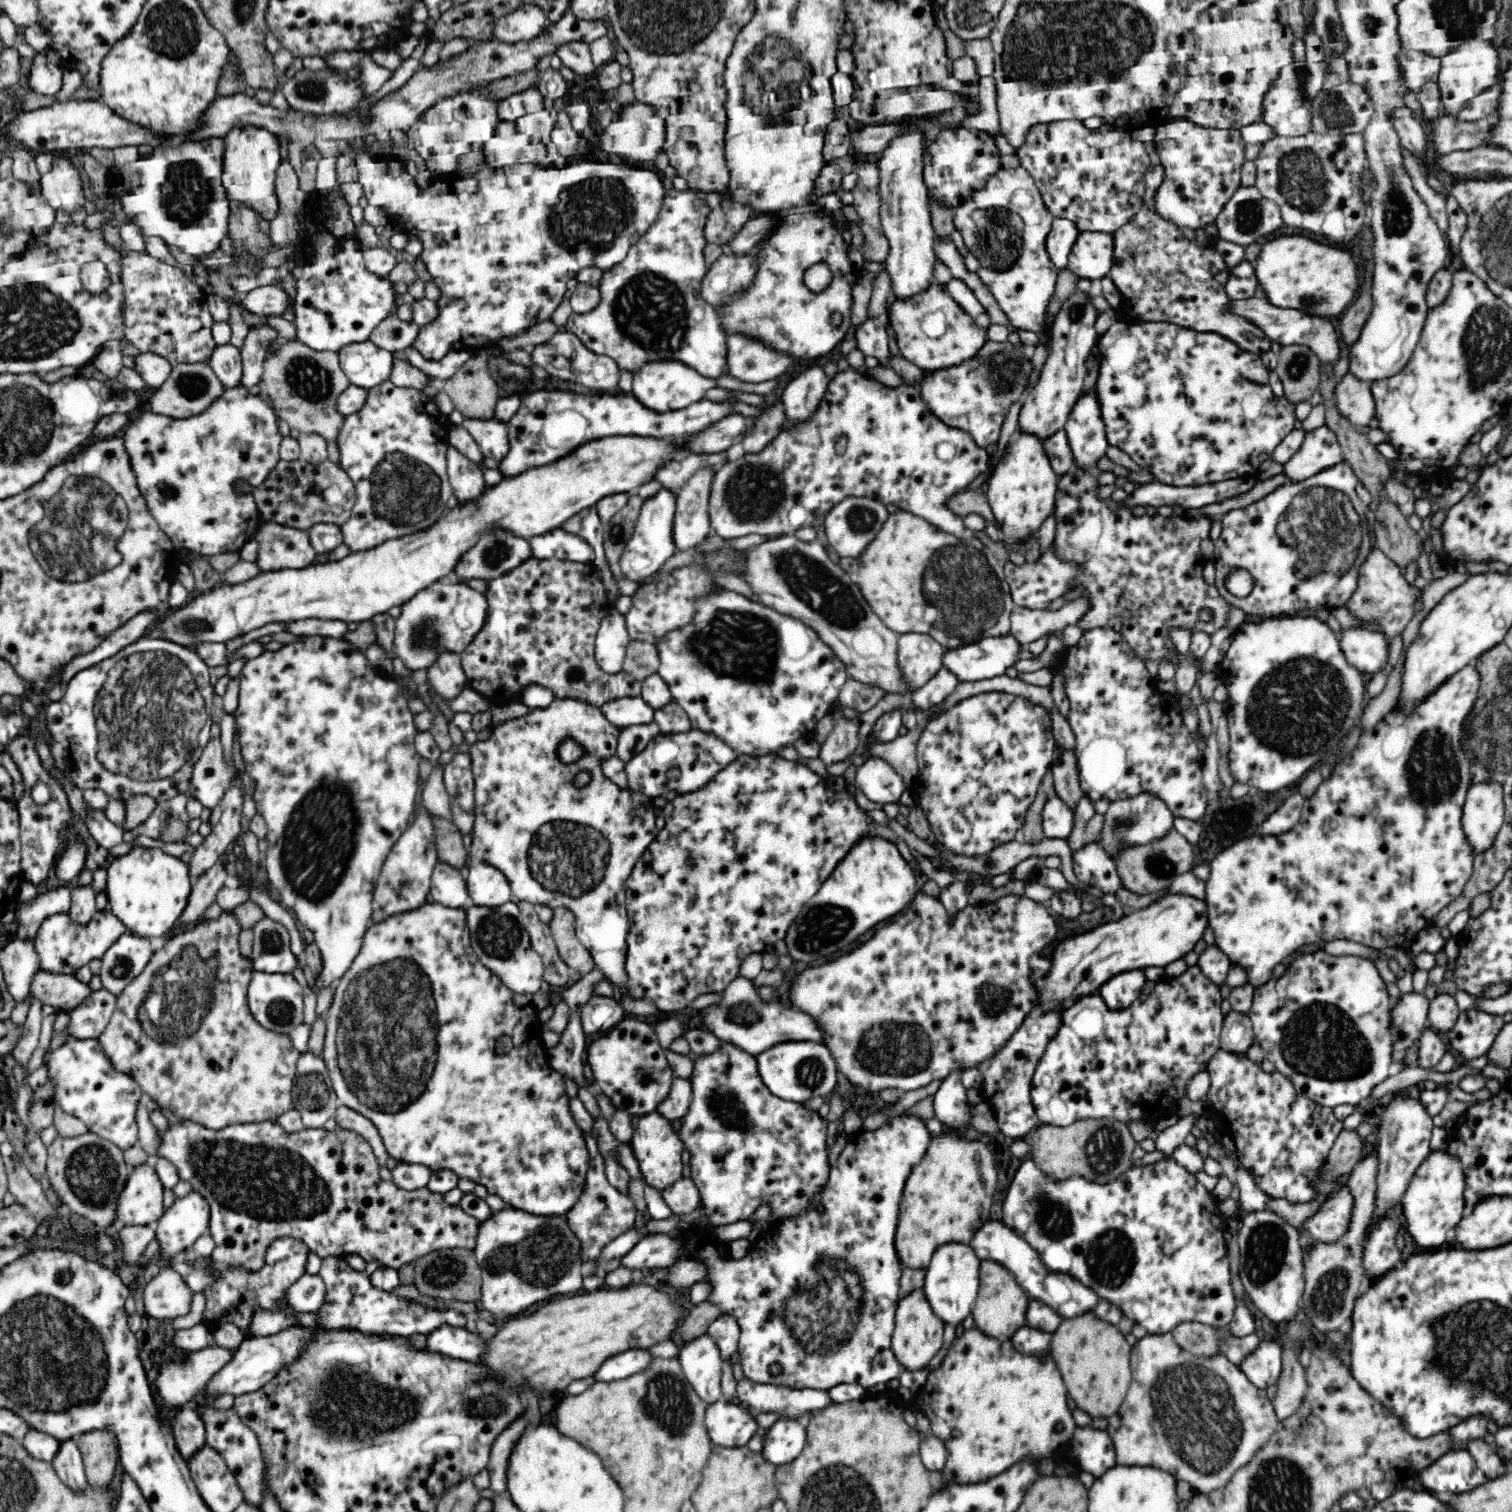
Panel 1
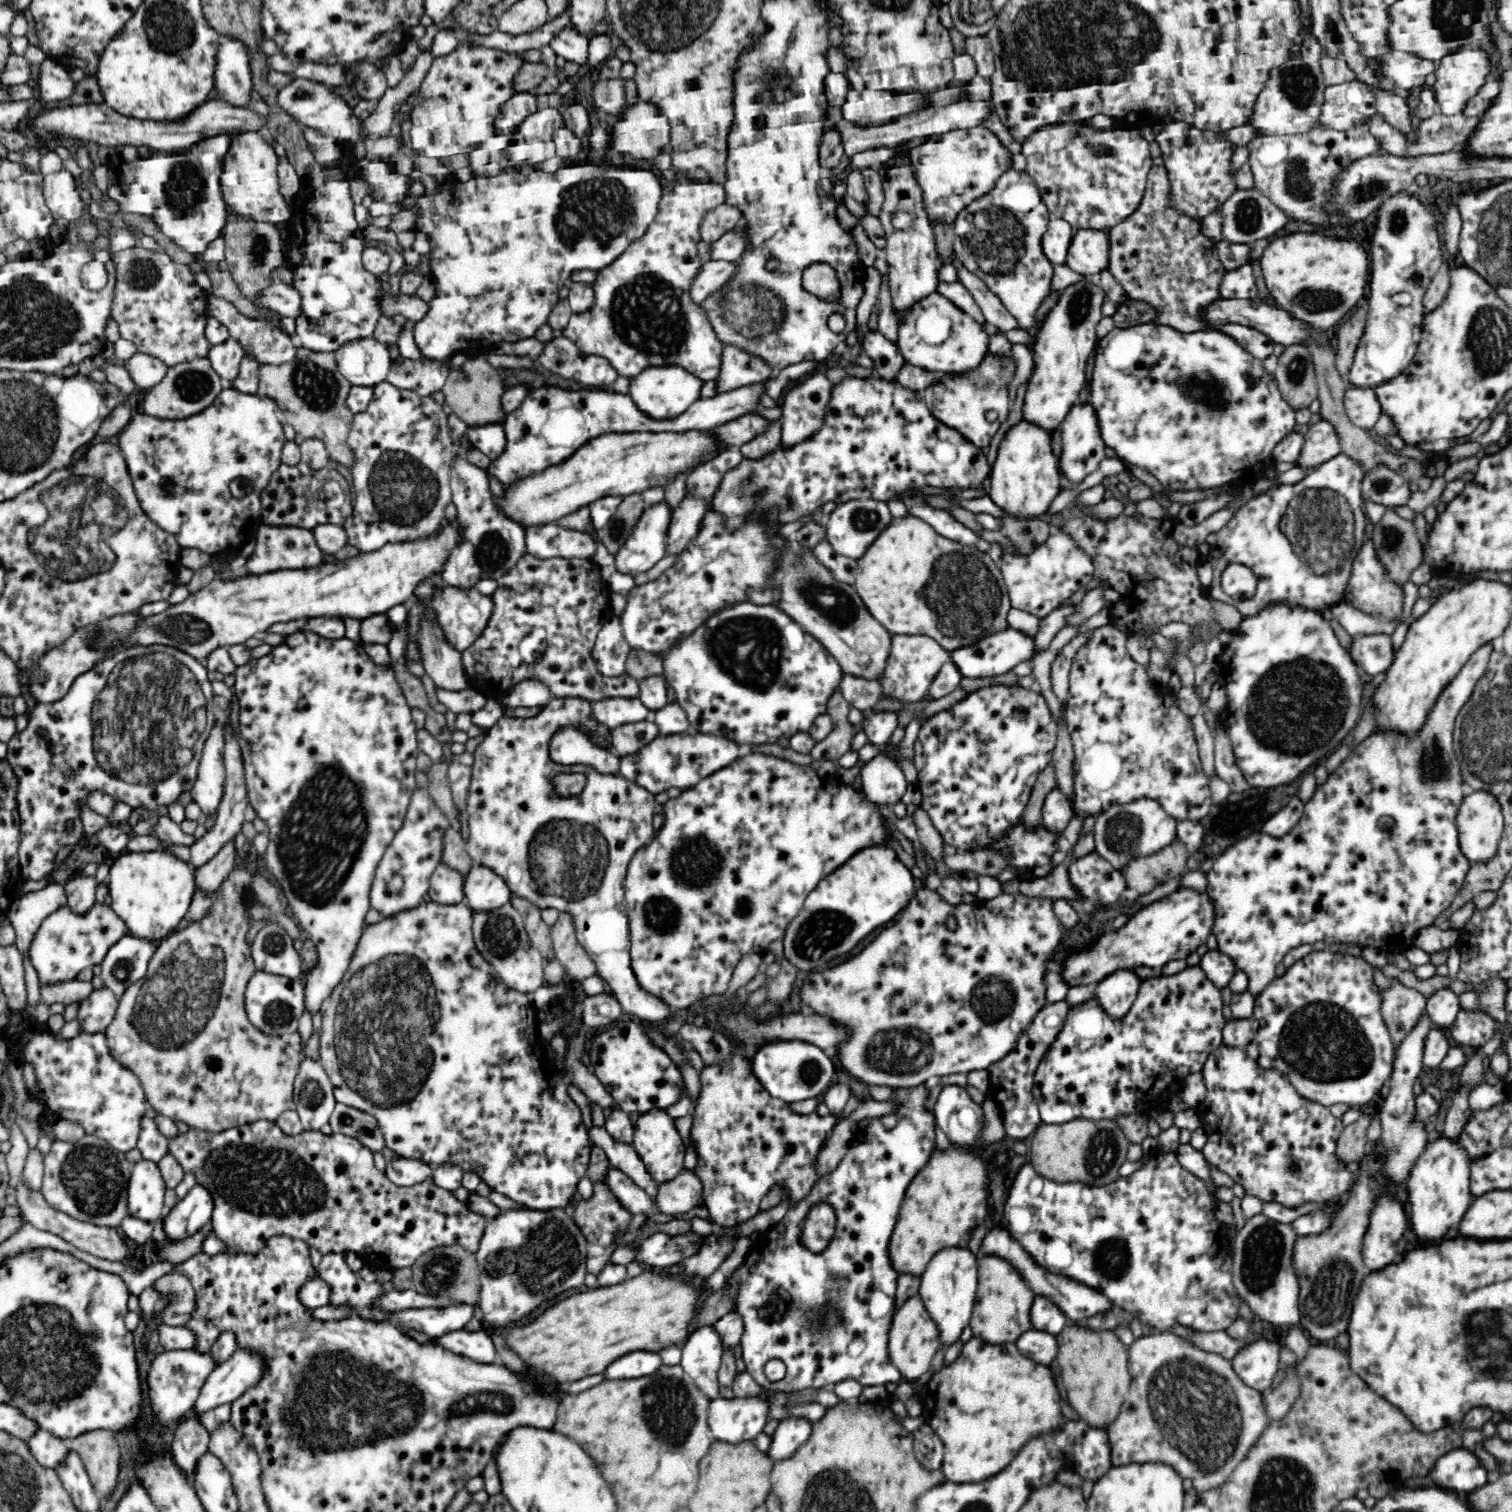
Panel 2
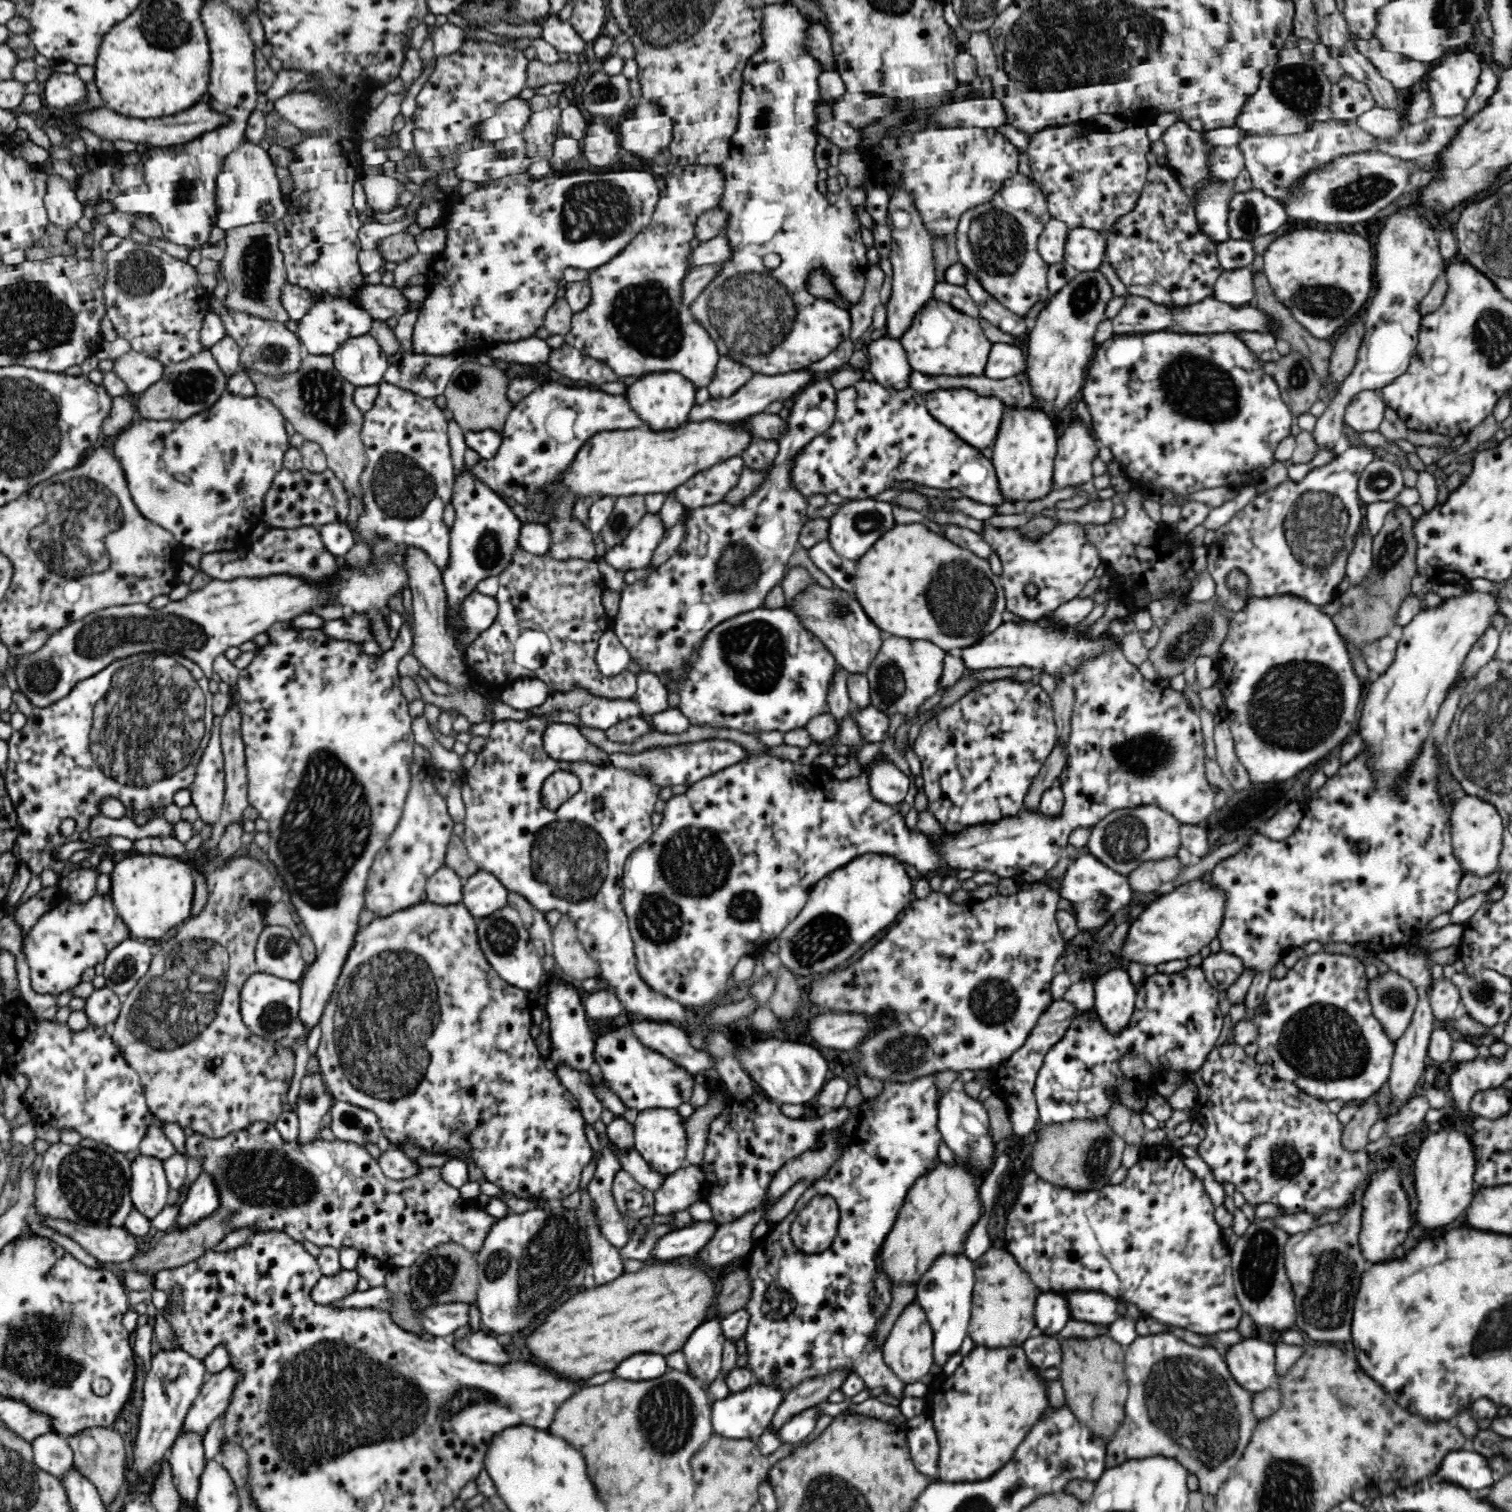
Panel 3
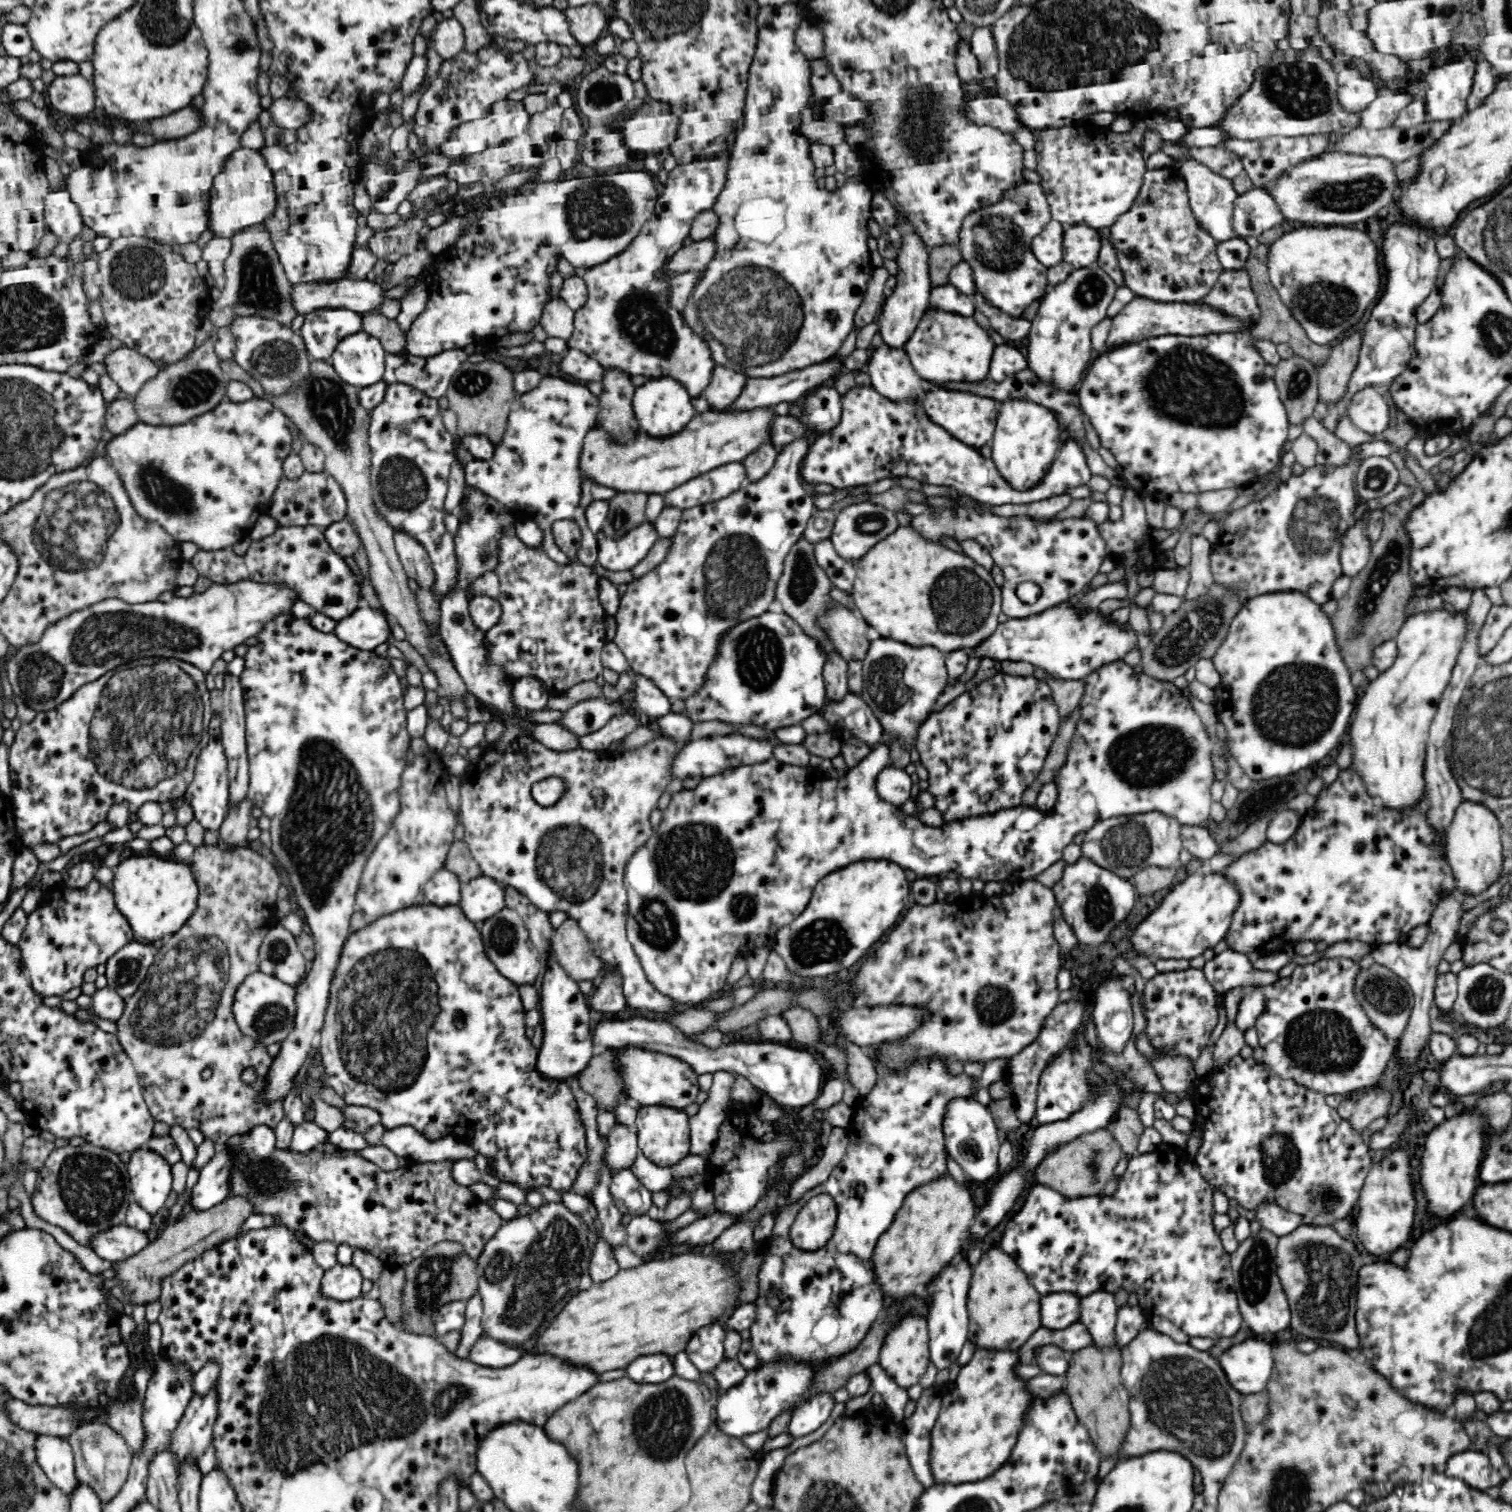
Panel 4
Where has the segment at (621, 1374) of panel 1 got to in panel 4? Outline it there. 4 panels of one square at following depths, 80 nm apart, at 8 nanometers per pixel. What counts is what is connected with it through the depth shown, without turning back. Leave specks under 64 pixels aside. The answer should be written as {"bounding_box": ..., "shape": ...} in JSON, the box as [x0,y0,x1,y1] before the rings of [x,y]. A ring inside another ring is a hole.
{"bounding_box":[625,1353,676,1384],"shape":[[[660,1353],[638,1357],[625,1370],[627,1376],[638,1384],[660,1384],[676,1376],[672,1357]]]}

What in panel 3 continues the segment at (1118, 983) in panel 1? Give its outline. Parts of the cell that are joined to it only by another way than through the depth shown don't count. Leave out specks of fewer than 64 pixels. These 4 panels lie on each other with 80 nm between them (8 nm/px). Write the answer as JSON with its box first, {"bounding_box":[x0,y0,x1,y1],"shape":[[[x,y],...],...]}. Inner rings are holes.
{"bounding_box":[1094,968,1136,1034],"shape":[[[1122,968],[1112,969],[1094,981],[1095,1016],[1108,1033],[1120,1034],[1133,1015],[1136,986]]]}

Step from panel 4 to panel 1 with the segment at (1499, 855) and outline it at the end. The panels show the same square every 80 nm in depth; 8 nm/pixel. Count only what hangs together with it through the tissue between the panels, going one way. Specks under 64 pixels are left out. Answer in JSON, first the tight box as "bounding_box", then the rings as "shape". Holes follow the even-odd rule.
{"bounding_box":[1460,783,1505,858],"shape":[[[1498,783],[1472,784],[1467,790],[1460,822],[1474,858],[1494,848],[1505,824],[1505,804]]]}

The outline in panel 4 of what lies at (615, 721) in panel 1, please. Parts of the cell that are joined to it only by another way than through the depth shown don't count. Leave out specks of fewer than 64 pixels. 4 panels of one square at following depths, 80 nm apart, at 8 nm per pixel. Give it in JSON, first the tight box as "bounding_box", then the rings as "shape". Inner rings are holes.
{"bounding_box":[554,698,633,738],"shape":[[[592,698],[577,702],[571,708],[562,711],[561,718],[557,719],[554,724],[580,738],[601,730],[612,716],[628,713],[632,709],[633,706],[629,703],[624,703],[623,706],[615,706],[609,704],[604,698]]]}

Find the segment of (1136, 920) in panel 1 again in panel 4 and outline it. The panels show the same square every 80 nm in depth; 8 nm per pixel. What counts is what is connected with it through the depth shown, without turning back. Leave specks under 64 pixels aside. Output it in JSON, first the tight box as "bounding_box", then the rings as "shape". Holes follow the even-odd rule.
{"bounding_box":[1131,870,1239,960],"shape":[[[1206,870],[1201,872],[1196,871],[1188,876],[1179,885],[1170,887],[1159,898],[1159,905],[1151,912],[1133,931],[1131,936],[1137,955],[1152,956],[1158,954],[1161,958],[1176,958],[1178,960],[1191,960],[1204,954],[1207,948],[1214,949],[1217,942],[1225,938],[1226,933],[1231,925],[1234,911],[1238,908],[1239,890],[1237,882],[1221,872]]]}

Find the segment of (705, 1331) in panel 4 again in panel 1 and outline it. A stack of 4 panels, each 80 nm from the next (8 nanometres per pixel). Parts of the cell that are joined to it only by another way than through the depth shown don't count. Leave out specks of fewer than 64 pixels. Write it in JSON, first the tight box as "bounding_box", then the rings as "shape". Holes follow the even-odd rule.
{"bounding_box":[679,1332,723,1404],"shape":[[[707,1332],[680,1346],[679,1361],[686,1378],[708,1404],[723,1398],[720,1374],[722,1358],[715,1340]]]}

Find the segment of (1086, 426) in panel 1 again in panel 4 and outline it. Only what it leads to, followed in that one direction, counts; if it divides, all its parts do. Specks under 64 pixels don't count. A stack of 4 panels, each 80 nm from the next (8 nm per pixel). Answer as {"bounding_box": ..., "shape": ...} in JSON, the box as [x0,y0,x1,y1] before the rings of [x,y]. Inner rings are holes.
{"bounding_box":[801,386,1092,506],"shape":[[[855,386],[846,394],[841,396],[842,418],[839,423],[821,434],[819,439],[809,446],[805,463],[801,468],[804,480],[830,484],[834,489],[848,488],[848,486],[862,486],[862,484],[874,484],[882,478],[903,477],[914,478],[923,484],[934,484],[934,486],[951,486],[960,493],[980,503],[990,506],[1002,506],[1004,504],[1028,504],[1050,498],[1054,495],[1066,493],[1076,486],[1084,486],[1091,479],[1092,471],[1089,469],[1086,457],[1082,453],[1082,445],[1074,439],[1065,438],[1054,462],[1051,464],[1044,478],[1040,478],[1034,486],[1024,490],[1018,490],[1011,486],[1000,474],[996,463],[985,458],[979,449],[968,446],[956,440],[948,431],[938,424],[932,423],[924,412],[922,402],[920,403],[894,403],[890,399],[880,395],[872,386]]]}

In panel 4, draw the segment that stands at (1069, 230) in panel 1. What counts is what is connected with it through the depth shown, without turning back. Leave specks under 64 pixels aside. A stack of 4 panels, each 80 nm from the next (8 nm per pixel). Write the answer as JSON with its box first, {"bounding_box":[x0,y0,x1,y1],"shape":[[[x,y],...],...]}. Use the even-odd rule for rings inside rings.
{"bounding_box":[1032,219,1065,269],"shape":[[[1052,219],[1042,233],[1032,239],[1032,253],[1046,269],[1063,262],[1064,232],[1065,226]]]}

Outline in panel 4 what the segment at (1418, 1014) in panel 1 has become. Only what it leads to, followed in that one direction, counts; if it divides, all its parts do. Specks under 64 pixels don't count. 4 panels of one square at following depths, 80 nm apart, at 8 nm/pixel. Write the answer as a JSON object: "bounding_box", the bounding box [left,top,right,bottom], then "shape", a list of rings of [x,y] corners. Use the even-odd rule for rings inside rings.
{"bounding_box":[1352,962,1415,1041],"shape":[[[1374,962],[1368,968],[1360,968],[1355,977],[1352,993],[1356,1003],[1362,1005],[1368,1021],[1378,1028],[1391,1041],[1396,1040],[1405,1031],[1411,1015],[1415,998],[1410,985],[1398,977],[1393,970]]]}

